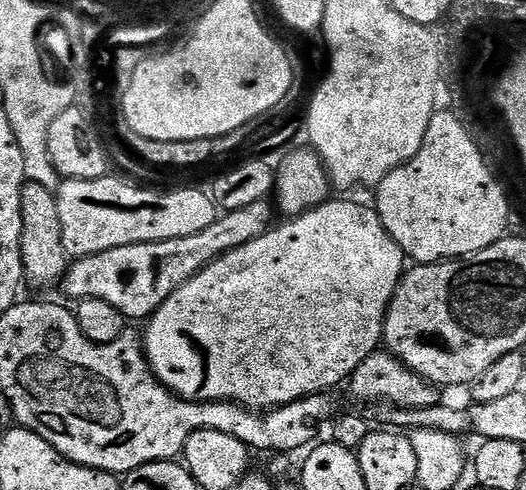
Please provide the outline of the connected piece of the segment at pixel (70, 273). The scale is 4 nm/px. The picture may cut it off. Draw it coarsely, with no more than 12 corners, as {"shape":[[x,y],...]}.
{"shape":[[271,199],[186,238],[73,259],[62,289],[144,322],[277,220]]}

